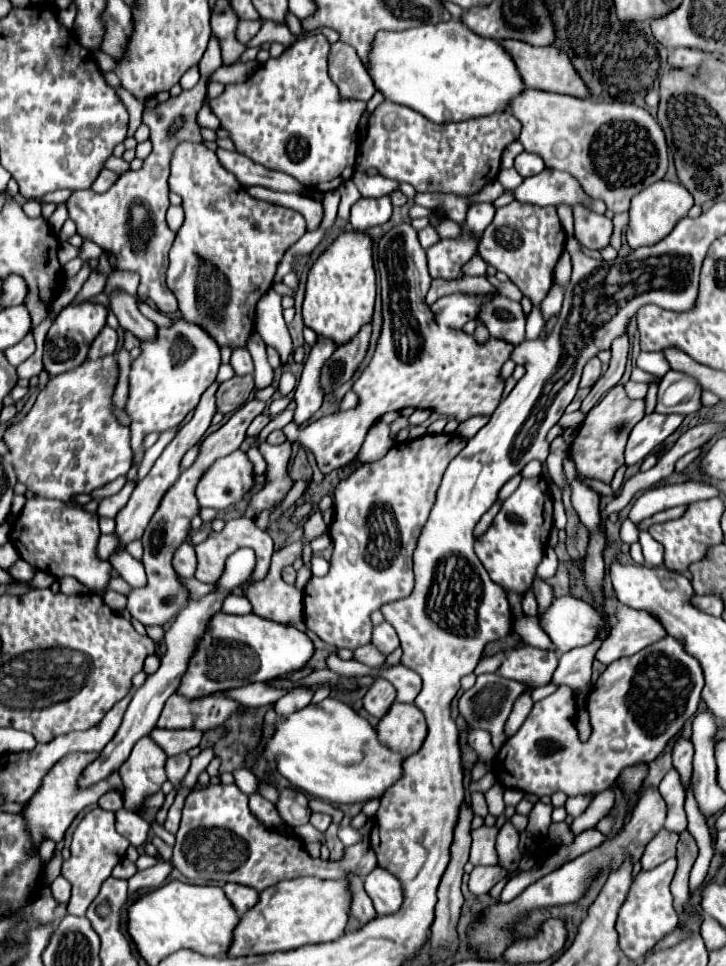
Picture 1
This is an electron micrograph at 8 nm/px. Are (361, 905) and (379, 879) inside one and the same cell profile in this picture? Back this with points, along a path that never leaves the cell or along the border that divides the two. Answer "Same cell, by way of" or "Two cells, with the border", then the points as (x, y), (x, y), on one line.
Two cells, with the border (364, 879), (364, 889), (366, 890), (368, 897), (370, 897), (372, 903), (374, 904), (374, 909), (376, 909), (377, 916)

